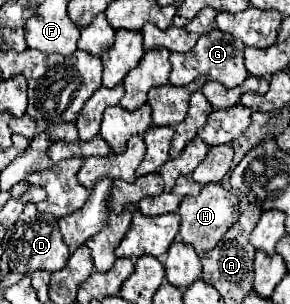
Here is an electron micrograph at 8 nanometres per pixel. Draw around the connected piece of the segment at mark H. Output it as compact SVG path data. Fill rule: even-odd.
M212 182L212 184L206 184L198 196L186 196L180 202L178 214L182 216L180 238L184 242L192 244L196 248L196 254L204 254L204 252L212 250L222 240L222 236L228 232L228 228L234 226L236 220L240 218L238 196L230 190L226 190L222 184Z

